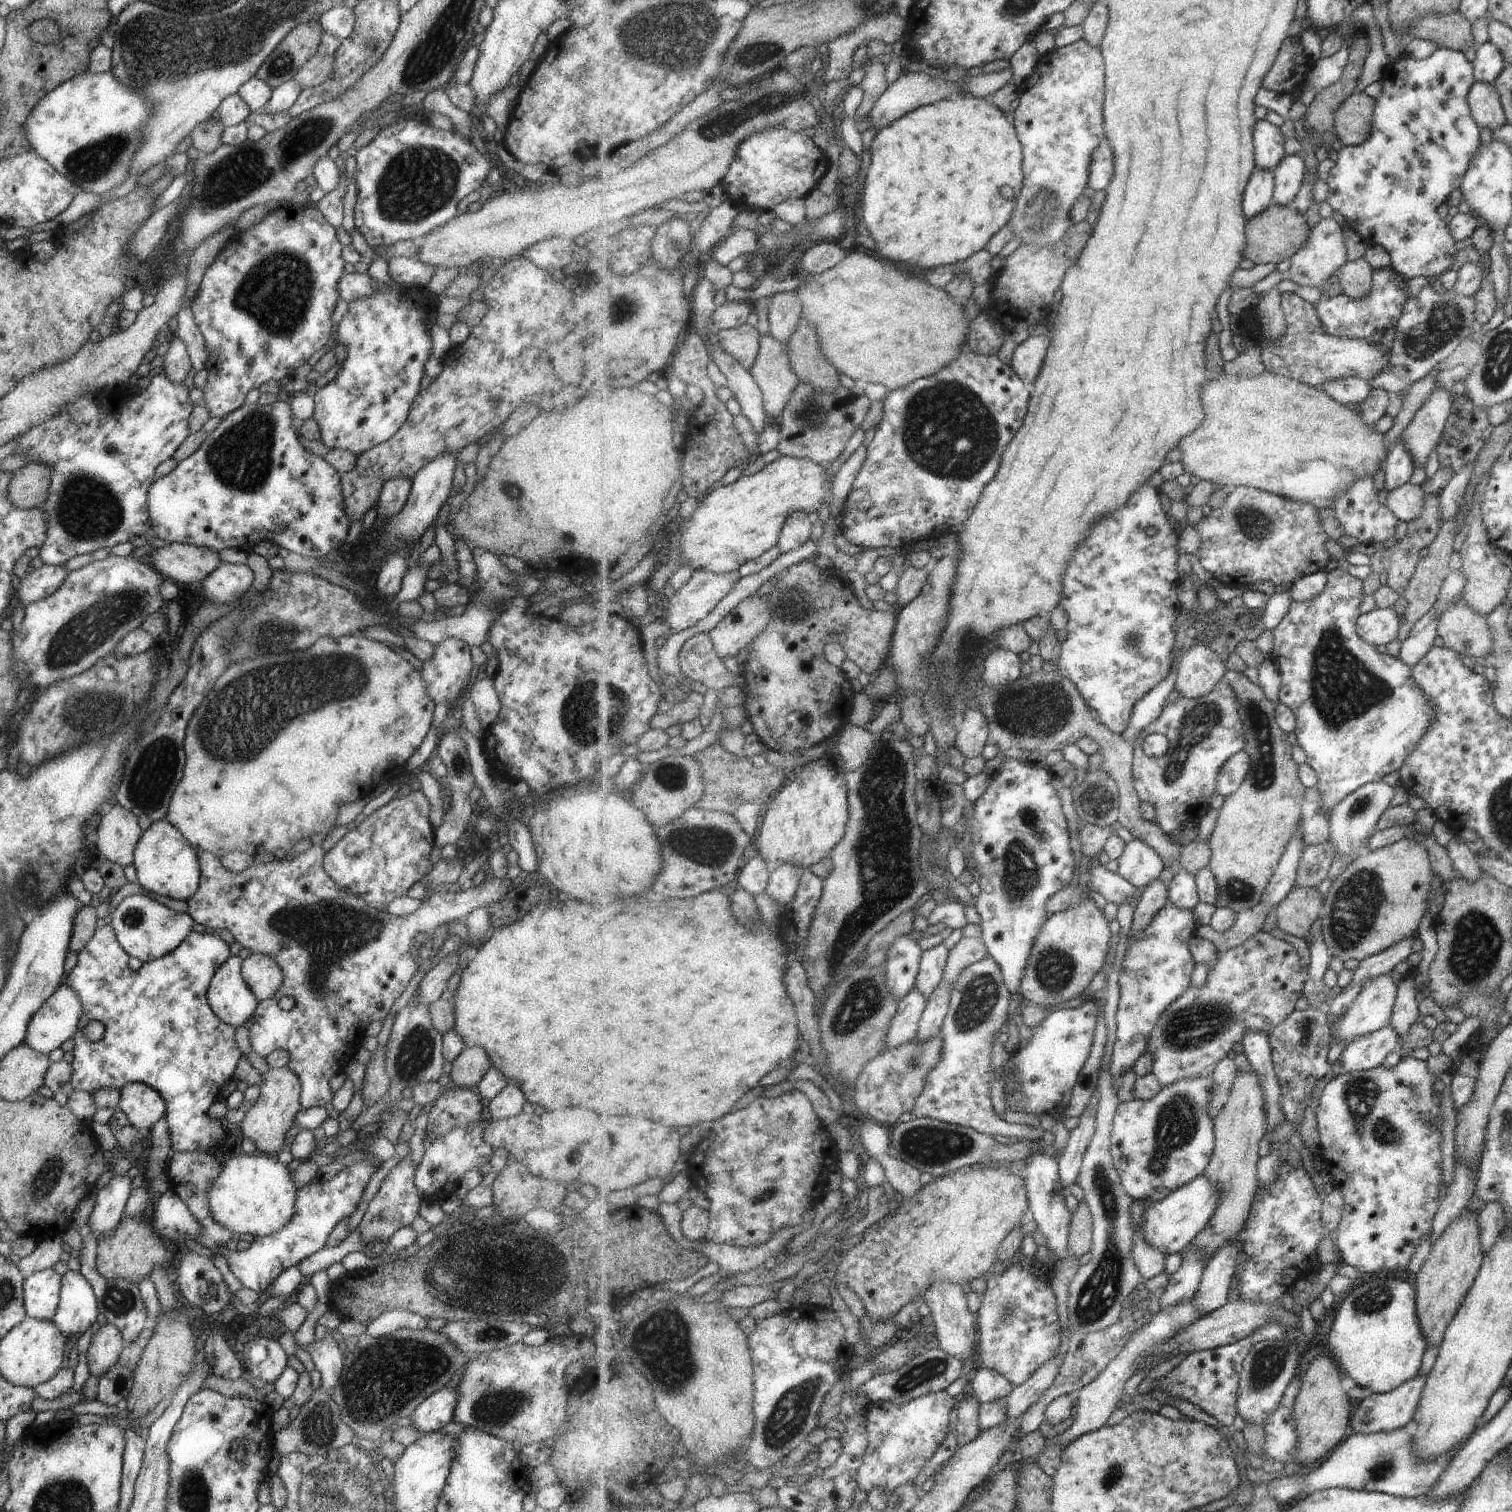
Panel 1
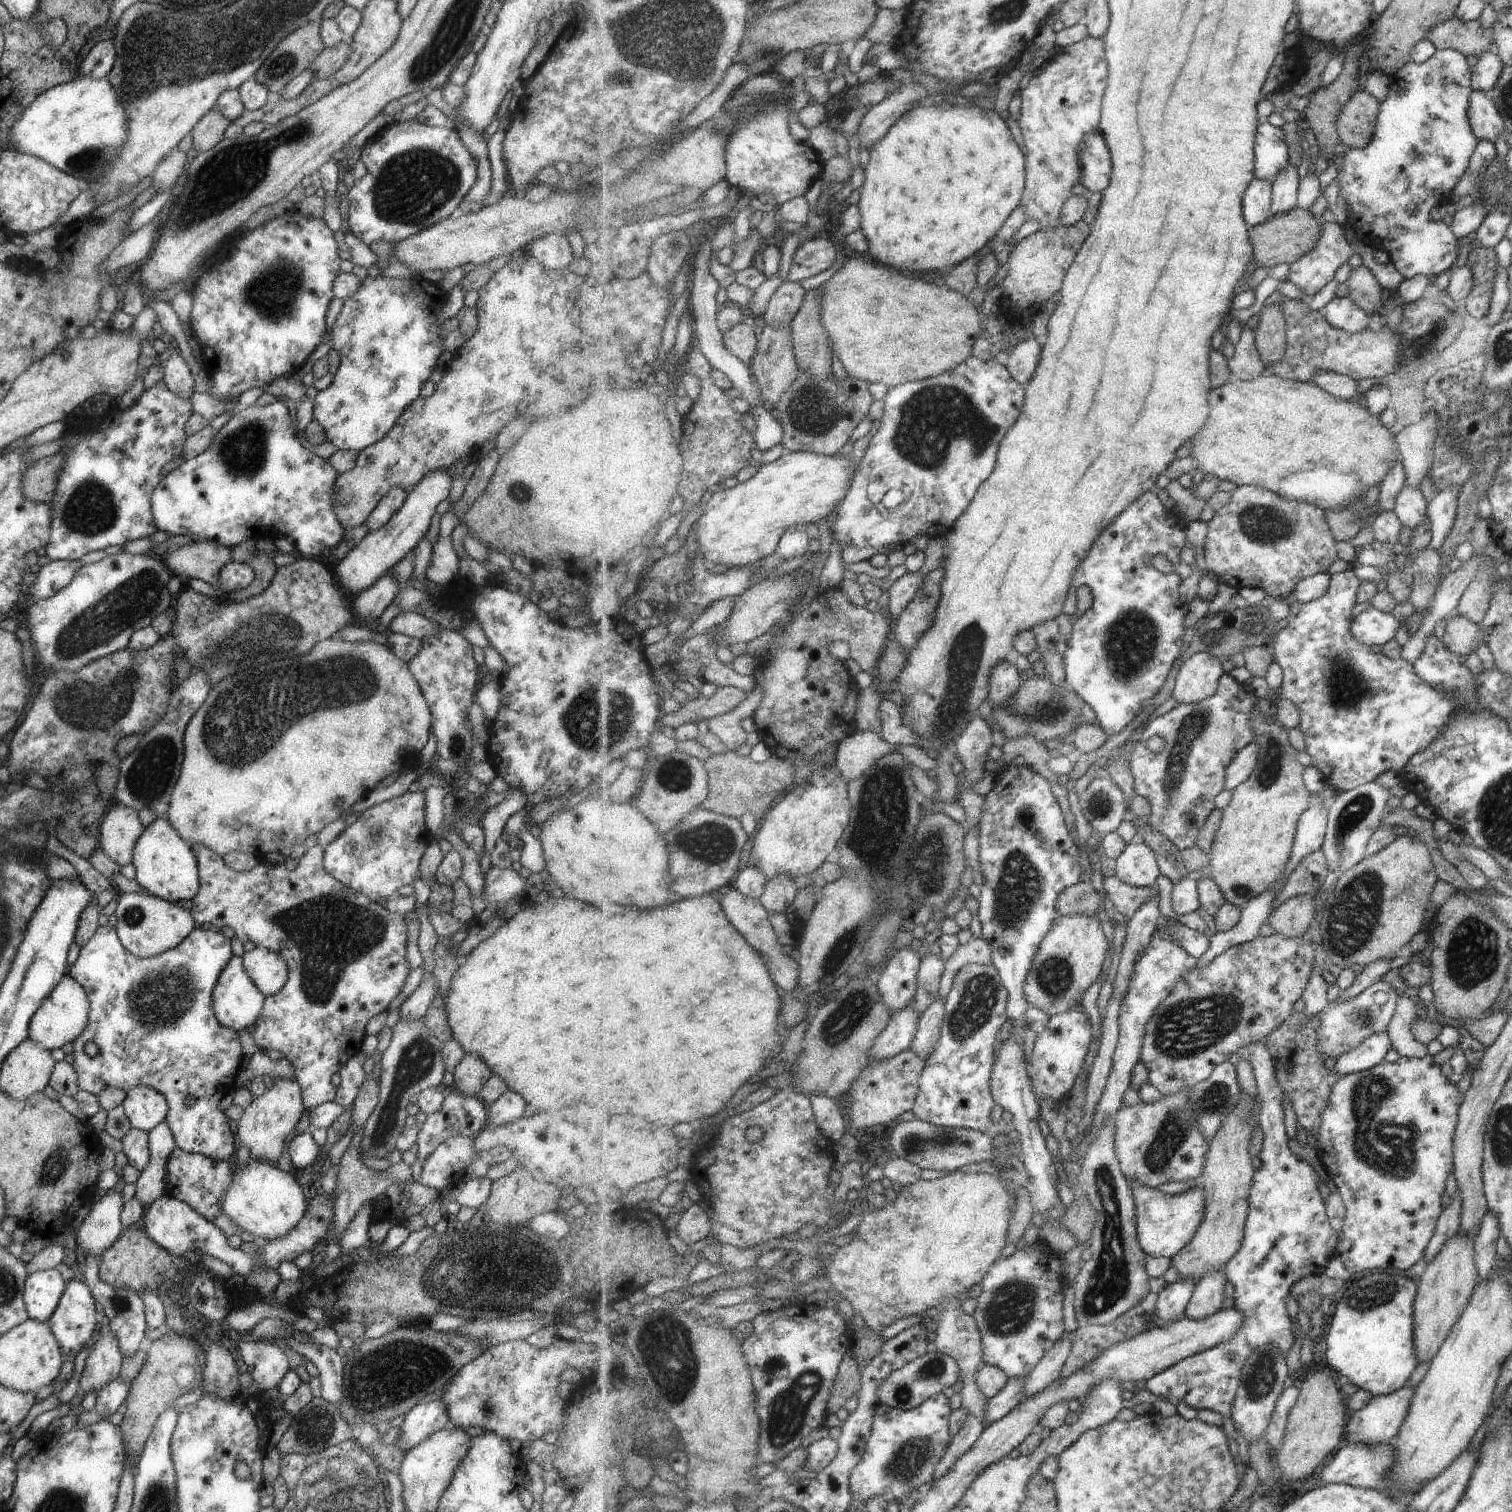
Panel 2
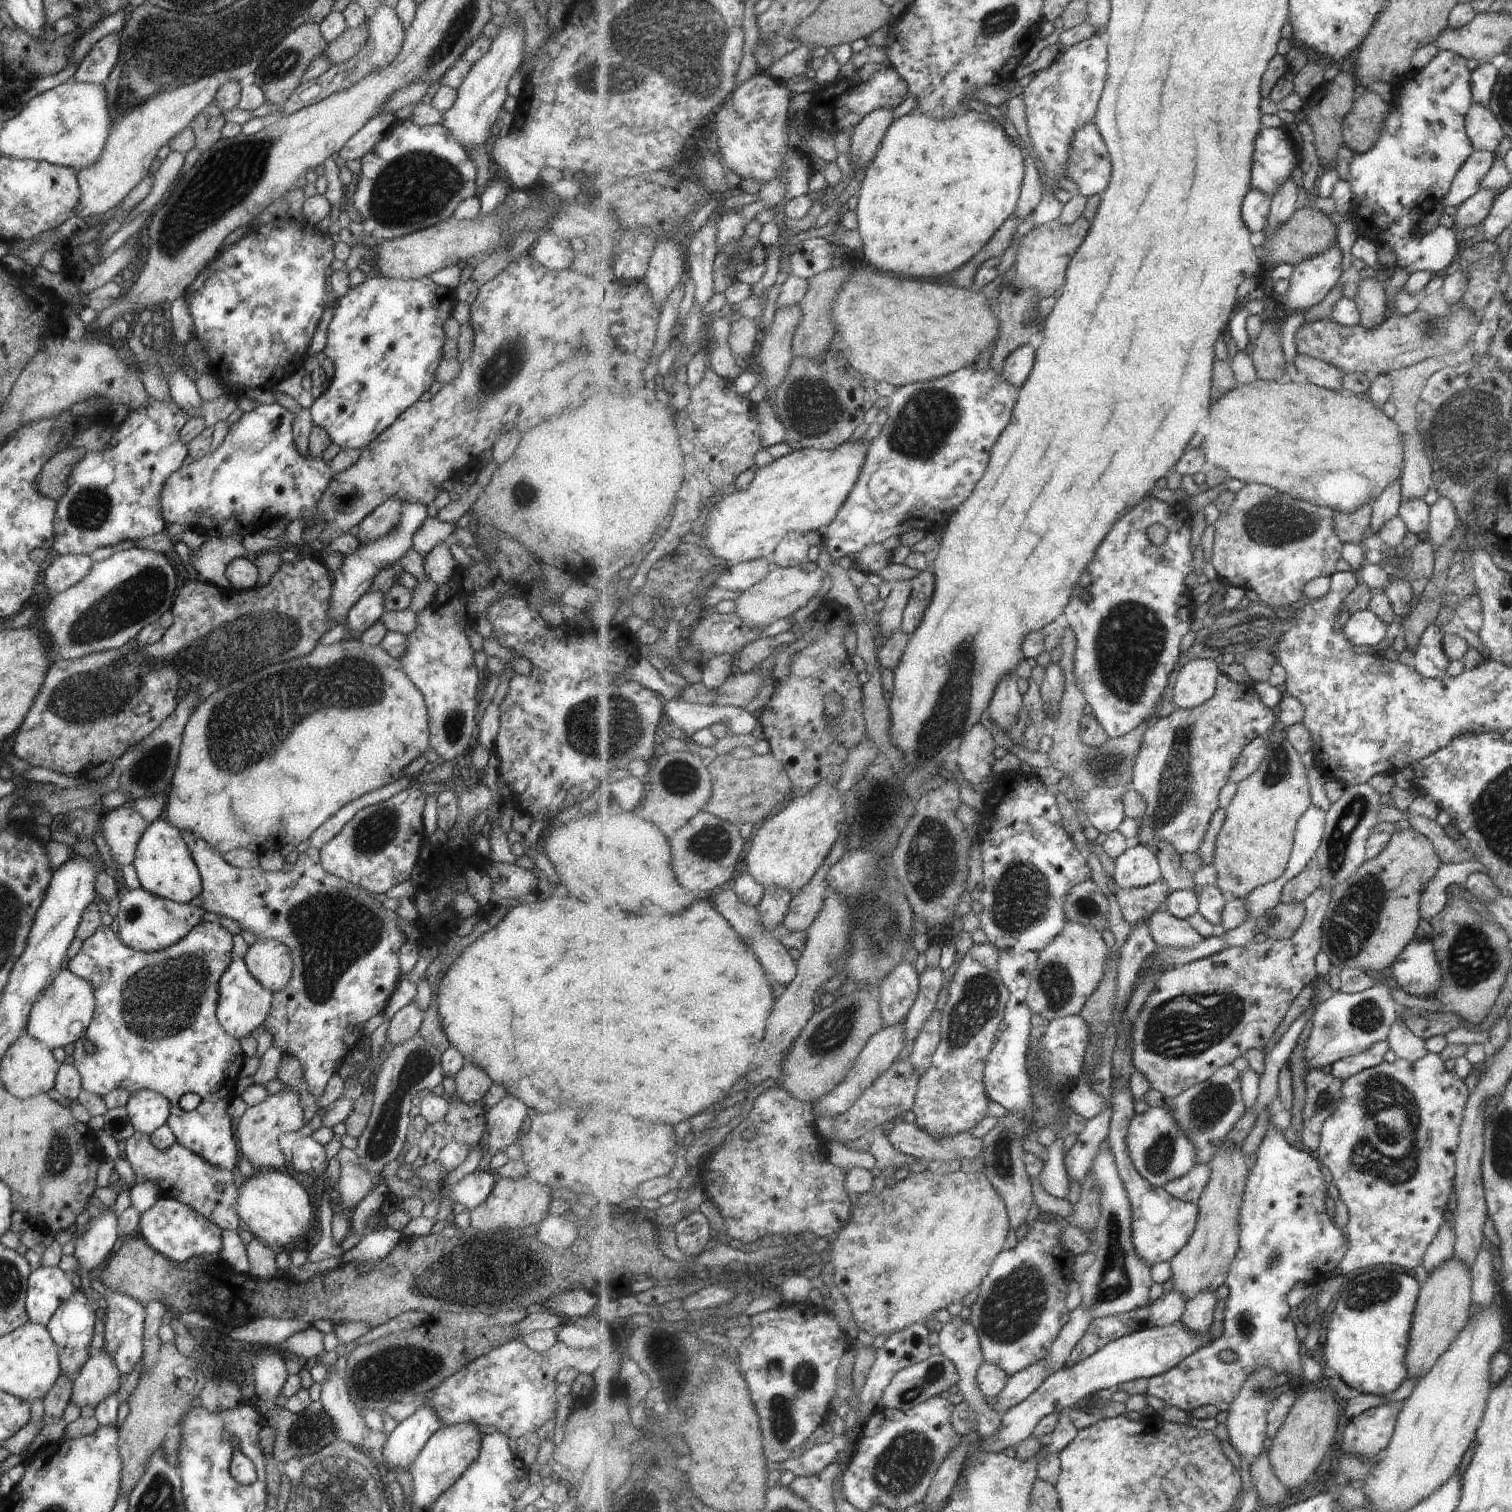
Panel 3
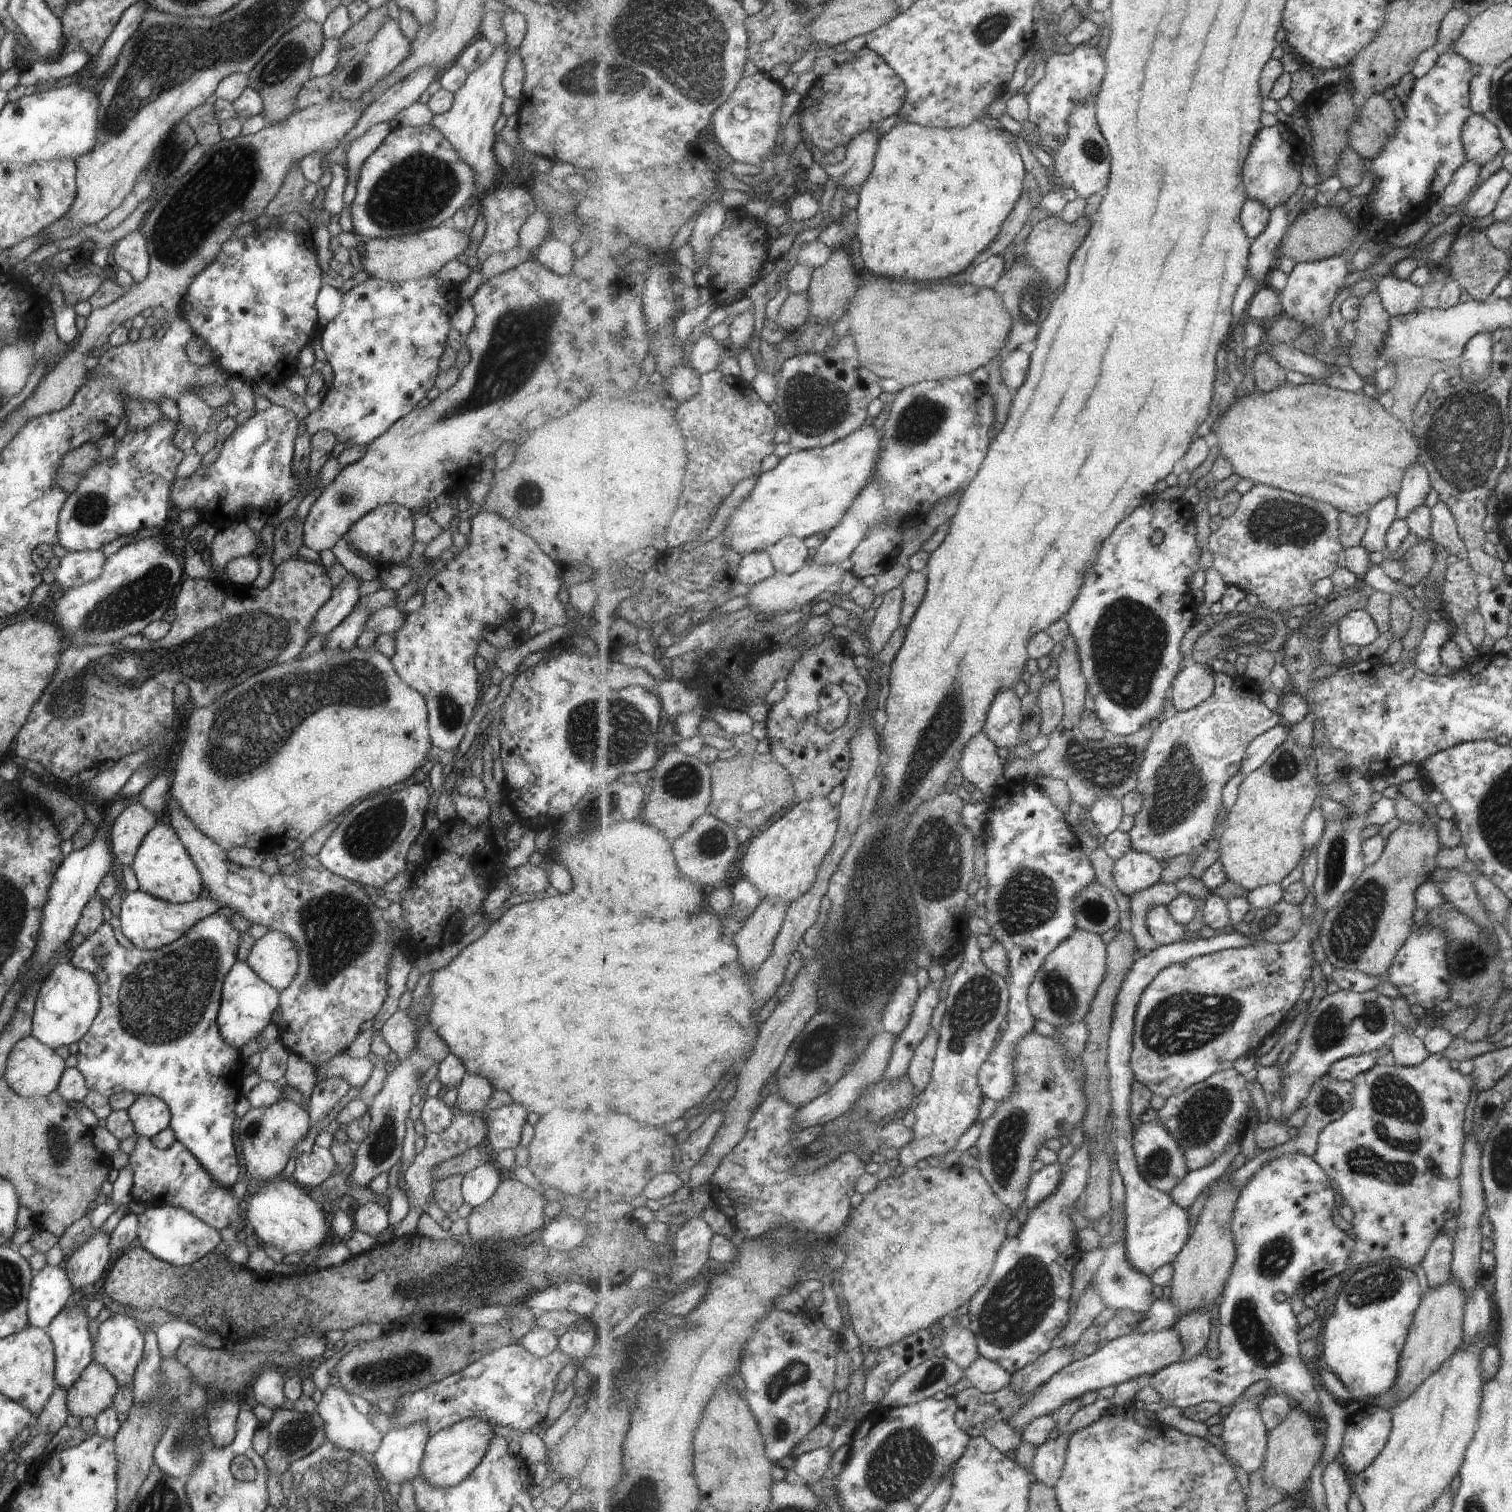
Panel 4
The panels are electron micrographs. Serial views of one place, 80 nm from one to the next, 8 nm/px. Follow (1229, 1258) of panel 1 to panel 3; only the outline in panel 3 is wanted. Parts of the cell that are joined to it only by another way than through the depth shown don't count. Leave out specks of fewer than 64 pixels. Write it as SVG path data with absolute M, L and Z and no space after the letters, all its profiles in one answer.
M1215 1291L1202 1292L1186 1304L1185 1314L1181 1317L1180 1322L1192 1333L1207 1335L1213 1324L1215 1308L1217 1308Z

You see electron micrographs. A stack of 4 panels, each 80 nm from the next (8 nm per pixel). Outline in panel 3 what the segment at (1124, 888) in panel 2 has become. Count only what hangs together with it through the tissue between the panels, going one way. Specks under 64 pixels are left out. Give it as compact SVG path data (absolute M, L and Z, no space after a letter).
M1161 880L1146 887L1124 889L1116 884L1116 900L1121 912L1133 932L1139 925L1145 925L1150 916L1159 911L1172 895L1172 888Z

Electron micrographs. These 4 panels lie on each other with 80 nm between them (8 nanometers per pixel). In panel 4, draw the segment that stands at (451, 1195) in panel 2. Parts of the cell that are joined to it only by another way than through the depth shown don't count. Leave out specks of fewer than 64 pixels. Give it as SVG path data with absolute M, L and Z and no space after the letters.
M491 1162L479 1165L461 1177L460 1193L463 1202L471 1208L489 1200L503 1179L497 1166Z

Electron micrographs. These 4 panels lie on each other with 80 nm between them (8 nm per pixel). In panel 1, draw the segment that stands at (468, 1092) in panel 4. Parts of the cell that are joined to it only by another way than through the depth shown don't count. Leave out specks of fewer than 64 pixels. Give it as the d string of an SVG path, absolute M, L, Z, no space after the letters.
M464 1047L452 1060L449 1080L455 1087L475 1089L481 1077L489 1070L487 1053L479 1047Z

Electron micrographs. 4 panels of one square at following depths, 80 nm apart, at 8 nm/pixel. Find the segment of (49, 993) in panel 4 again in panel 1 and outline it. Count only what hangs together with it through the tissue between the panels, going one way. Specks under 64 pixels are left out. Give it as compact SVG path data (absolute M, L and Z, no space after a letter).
M61 982L30 1016L23 1043L45 1054L58 1048L76 1033L81 1009L77 993Z

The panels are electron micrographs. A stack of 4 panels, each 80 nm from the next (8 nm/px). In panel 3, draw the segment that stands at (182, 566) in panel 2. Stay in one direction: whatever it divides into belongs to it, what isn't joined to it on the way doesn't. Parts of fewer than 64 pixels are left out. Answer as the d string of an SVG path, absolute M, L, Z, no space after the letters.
M213 535L208 537L197 552L189 552L190 564L198 578L227 592L233 589L224 575L224 568L234 558L245 556L246 551L241 540L242 537L237 535Z

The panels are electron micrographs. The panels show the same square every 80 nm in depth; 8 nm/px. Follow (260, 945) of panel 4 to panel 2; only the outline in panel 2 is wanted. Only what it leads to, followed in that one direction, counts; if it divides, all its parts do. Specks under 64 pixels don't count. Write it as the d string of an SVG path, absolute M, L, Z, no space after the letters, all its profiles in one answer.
M255 945L251 951L244 952L242 965L245 974L265 997L275 994L285 984L288 970L277 951Z

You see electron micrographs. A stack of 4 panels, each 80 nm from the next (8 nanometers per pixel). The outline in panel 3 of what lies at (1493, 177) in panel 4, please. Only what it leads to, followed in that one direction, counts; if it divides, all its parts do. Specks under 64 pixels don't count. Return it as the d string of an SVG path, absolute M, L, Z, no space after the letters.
M1479 189L1467 200L1464 200L1459 206L1456 206L1456 215L1454 217L1454 228L1458 234L1468 226L1481 224L1488 215L1495 194L1495 189Z

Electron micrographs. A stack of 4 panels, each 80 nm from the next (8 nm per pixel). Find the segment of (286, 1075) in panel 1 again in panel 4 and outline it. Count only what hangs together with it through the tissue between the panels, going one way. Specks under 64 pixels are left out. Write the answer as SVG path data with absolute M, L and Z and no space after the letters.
M281 1098L268 1107L250 1107L237 1122L237 1136L241 1144L245 1174L250 1178L268 1181L280 1175L292 1147L307 1132L310 1120L308 1111L295 1103Z

